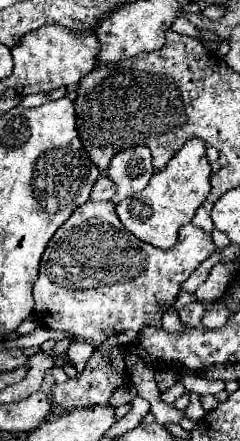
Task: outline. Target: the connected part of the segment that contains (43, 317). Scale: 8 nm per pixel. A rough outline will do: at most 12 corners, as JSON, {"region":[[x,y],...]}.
{"region":[[112,201],[56,231],[34,317],[98,347],[162,315],[216,251],[192,223],[156,249]]}

